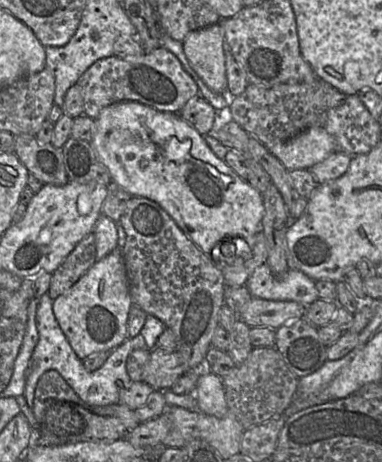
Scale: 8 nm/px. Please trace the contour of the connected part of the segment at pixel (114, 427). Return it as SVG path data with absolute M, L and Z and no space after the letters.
M56 370L43 373L35 387L32 412L36 420L38 444L63 446L84 441L114 441L126 438L139 420L134 410L116 403L90 406L84 403Z

